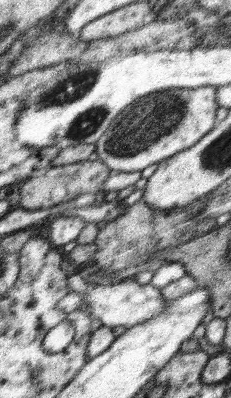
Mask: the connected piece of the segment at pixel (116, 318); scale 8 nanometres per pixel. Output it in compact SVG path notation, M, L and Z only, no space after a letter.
M133 278L125 280L95 283L92 289L81 295L74 291L69 291L65 298L61 299L59 308L64 312L73 312L81 306L90 305L92 318L101 320L103 325L110 327L125 326L127 328L135 326L153 318L167 307L167 300L161 296L161 289L150 284L140 285Z

